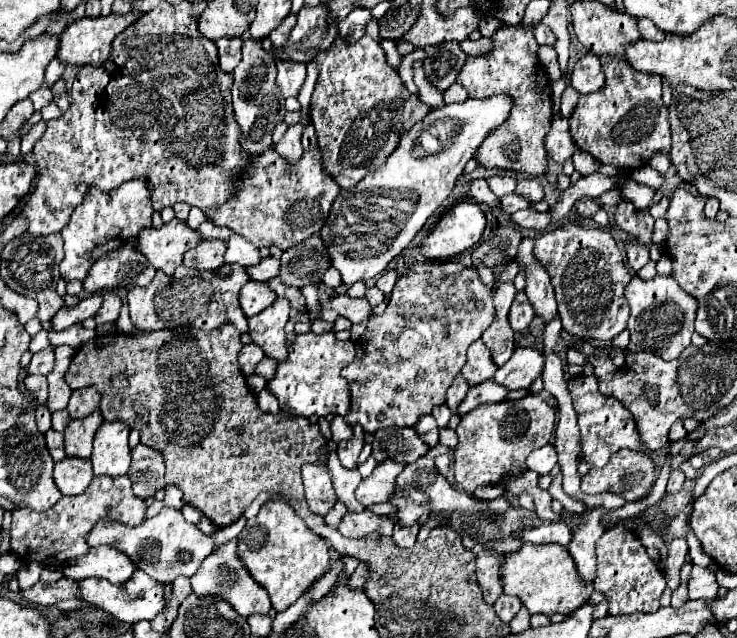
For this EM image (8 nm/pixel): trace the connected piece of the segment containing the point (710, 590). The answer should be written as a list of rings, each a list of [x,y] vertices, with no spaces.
[[[692,566],[690,580],[688,580],[688,592],[690,598],[704,598],[704,600],[714,600],[718,592],[716,576],[710,568],[700,568]]]

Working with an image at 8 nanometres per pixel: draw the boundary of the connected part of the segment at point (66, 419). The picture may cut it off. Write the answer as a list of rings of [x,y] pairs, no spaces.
[[[66,409],[52,413],[52,429],[58,432],[64,432],[70,421],[71,417]]]

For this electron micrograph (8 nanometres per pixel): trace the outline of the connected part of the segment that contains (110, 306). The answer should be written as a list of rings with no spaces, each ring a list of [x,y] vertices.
[[[106,292],[100,310],[94,314],[96,324],[116,322],[116,318],[118,318],[118,314],[120,314],[120,308],[122,308],[122,300],[120,300],[120,296],[114,294],[114,292]]]

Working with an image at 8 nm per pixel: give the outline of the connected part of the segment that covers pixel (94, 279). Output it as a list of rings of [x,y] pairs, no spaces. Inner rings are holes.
[[[124,244],[108,252],[104,258],[96,260],[82,284],[90,294],[112,288],[132,290],[136,286],[148,286],[154,274],[156,270],[152,268],[152,264],[148,264],[144,254]]]

